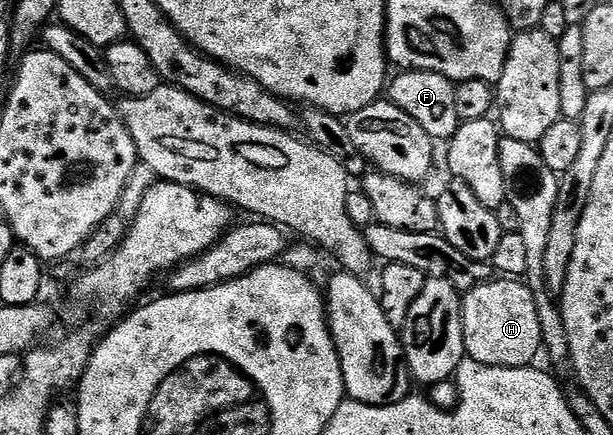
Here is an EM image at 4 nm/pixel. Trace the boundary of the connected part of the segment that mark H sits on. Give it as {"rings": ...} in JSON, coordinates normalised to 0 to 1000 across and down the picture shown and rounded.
{"rings":[[[803,639],[755,683],[755,775],[767,825],[806,846],[856,846],[887,798],[871,680],[847,639]]]}

